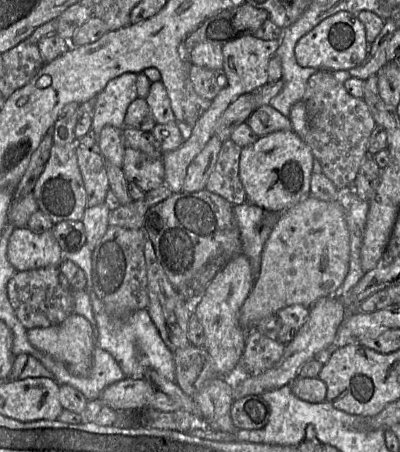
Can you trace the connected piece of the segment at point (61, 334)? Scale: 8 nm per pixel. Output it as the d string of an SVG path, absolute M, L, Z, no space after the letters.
M72 313L54 326L28 329L27 339L36 349L61 361L72 375L86 376L90 372L96 339L92 325L82 315Z

